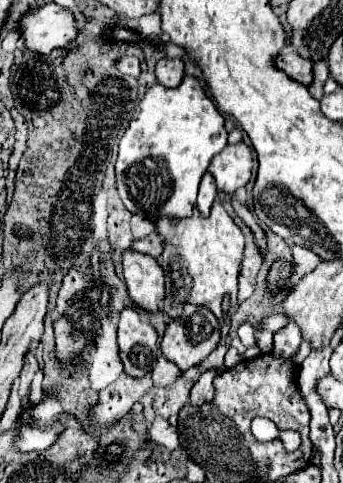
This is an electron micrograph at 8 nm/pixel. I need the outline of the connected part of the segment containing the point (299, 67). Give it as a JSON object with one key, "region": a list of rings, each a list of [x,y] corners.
{"region":[[[289,52],[289,60],[277,58],[277,68],[281,68],[285,74],[289,74],[293,80],[309,86],[313,82],[313,64],[311,60],[301,60],[295,52]]]}

